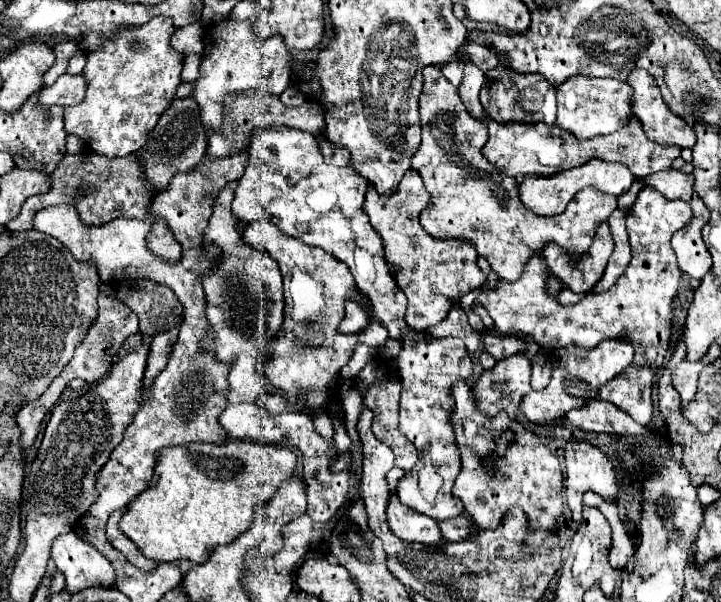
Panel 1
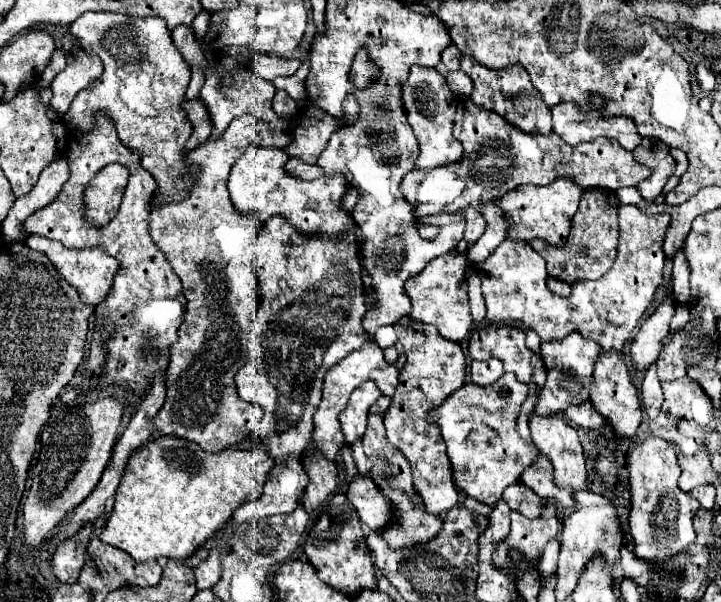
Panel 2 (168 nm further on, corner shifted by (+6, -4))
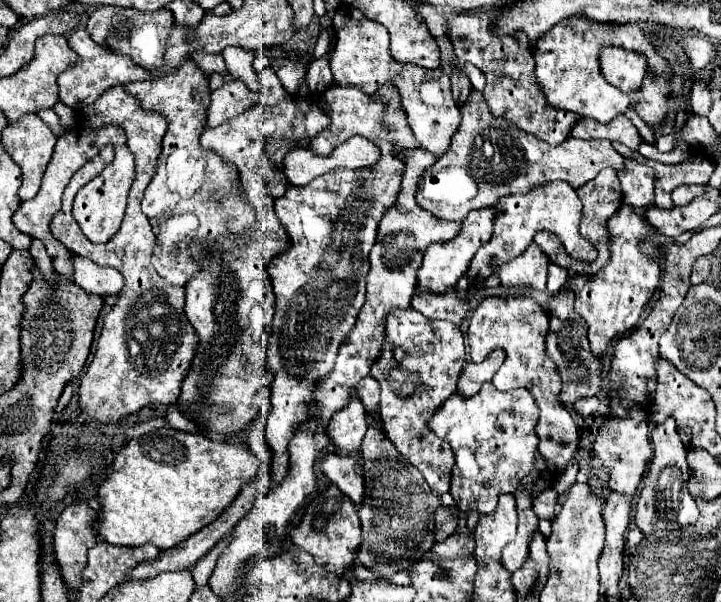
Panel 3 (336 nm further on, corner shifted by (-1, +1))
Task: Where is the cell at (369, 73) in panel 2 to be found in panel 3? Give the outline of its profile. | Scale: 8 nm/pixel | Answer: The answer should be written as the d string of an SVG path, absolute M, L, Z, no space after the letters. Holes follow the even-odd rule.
M341 4L337 8L333 16L333 28L337 30L337 42L333 54L329 56L333 82L337 86L355 86L367 94L375 94L375 90L383 82L395 82L415 138L425 150L433 152L435 156L443 156L447 152L447 146L451 144L451 134L455 134L455 130L459 128L461 118L460 108L451 98L449 74L441 68L427 70L397 62L389 52L387 28L365 18L349 4Z

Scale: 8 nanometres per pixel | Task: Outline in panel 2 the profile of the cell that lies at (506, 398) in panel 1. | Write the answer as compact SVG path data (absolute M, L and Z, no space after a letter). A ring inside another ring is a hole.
M504 373L498 381L494 381L488 387L480 387L476 383L464 385L460 391L454 391L436 411L432 411L432 415L428 419L432 419L434 423L440 423L440 431L442 431L446 447L448 447L448 457L452 461L454 483L456 483L458 491L462 491L482 503L496 505L500 501L504 489L508 485L516 483L520 479L522 471L536 461L536 457L538 457L536 449L532 445L524 443L524 439L516 431L516 417L518 417L520 407L526 397L528 397L528 385L520 383L516 379L516 375Z

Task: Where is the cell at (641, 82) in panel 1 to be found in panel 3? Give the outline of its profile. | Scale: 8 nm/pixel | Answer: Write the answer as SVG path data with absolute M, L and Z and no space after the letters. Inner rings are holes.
M625 159L624 168L617 174L623 190L623 202L635 208L643 208L653 202L655 176L649 166L634 159Z

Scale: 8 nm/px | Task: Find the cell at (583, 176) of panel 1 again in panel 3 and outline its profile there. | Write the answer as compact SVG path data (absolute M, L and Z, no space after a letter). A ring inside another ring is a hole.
M553 182L551 186L547 186L547 190L535 190L535 194L503 198L503 202L497 206L503 206L503 210L499 210L499 218L495 220L491 242L487 242L487 246L477 250L477 254L471 260L469 270L467 270L469 294L473 294L473 282L477 282L477 290L483 290L485 288L483 282L493 274L493 270L497 266L523 254L539 230L549 230L549 232L557 234L559 240L563 242L567 254L571 254L573 258L595 258L595 248L583 236L579 236L579 230L577 230L579 218L581 218L579 196L565 182Z

